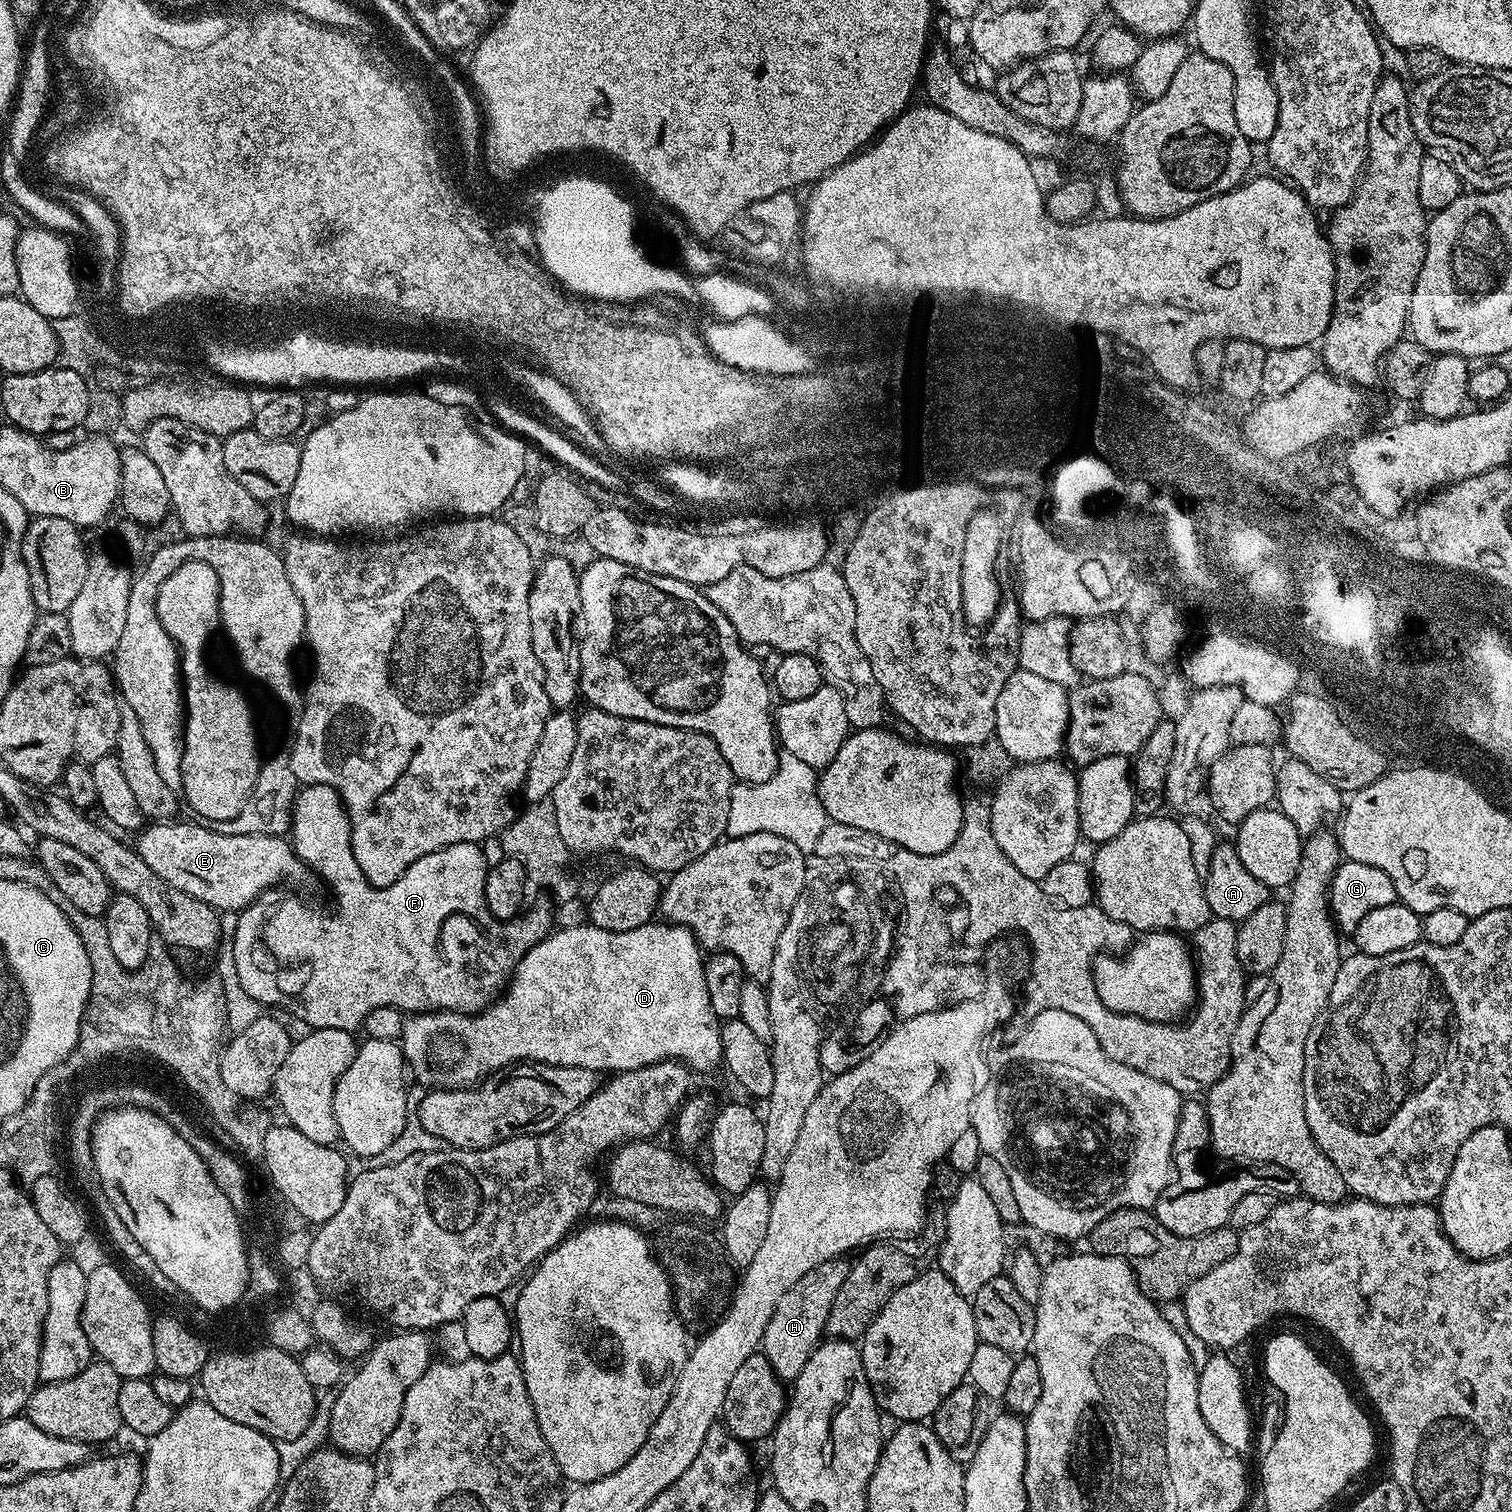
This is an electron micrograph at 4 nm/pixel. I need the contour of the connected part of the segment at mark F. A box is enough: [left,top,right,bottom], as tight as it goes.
[234,784,554,1033]

